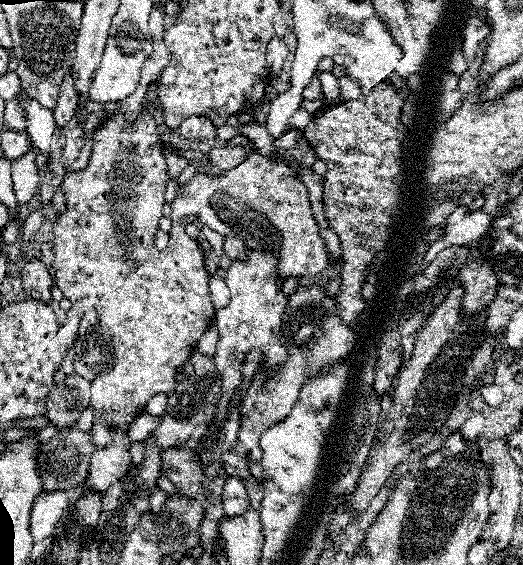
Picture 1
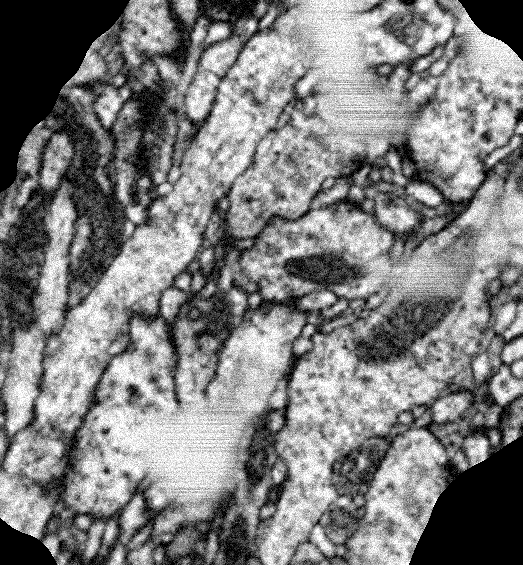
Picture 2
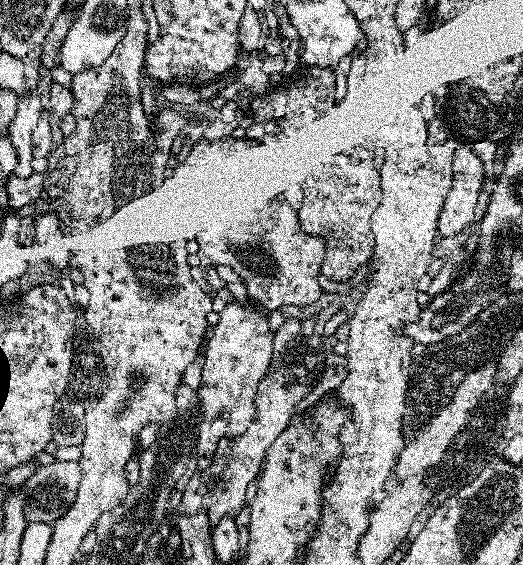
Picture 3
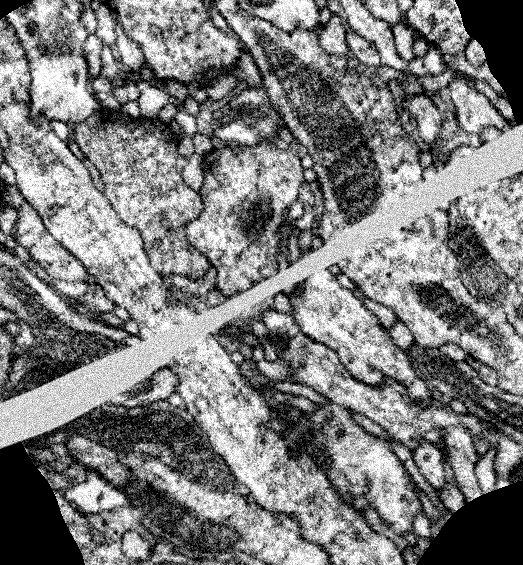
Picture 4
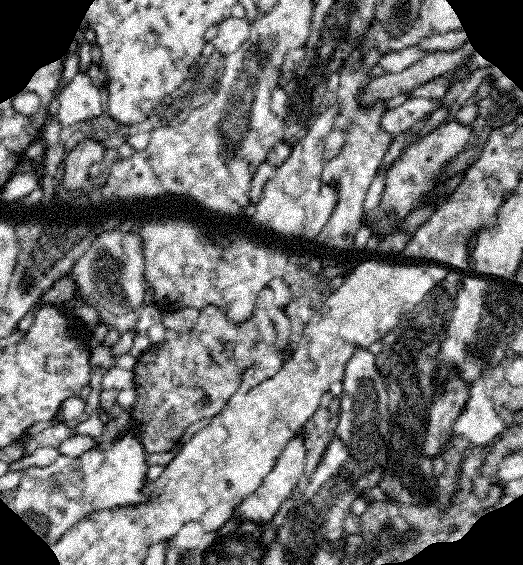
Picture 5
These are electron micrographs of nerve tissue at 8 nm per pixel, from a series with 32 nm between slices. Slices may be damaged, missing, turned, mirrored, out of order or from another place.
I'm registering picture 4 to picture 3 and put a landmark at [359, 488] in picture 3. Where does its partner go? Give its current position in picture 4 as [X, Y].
[292, 502]

